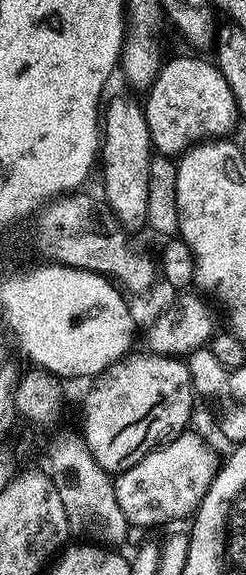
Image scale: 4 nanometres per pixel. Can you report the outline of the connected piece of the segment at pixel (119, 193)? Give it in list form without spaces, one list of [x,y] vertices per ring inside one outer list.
[[[117,94],[103,106],[103,137],[99,151],[101,182],[105,185],[108,209],[122,223],[145,222],[147,212],[147,172],[151,172],[153,141],[147,128],[145,108],[129,94]]]

